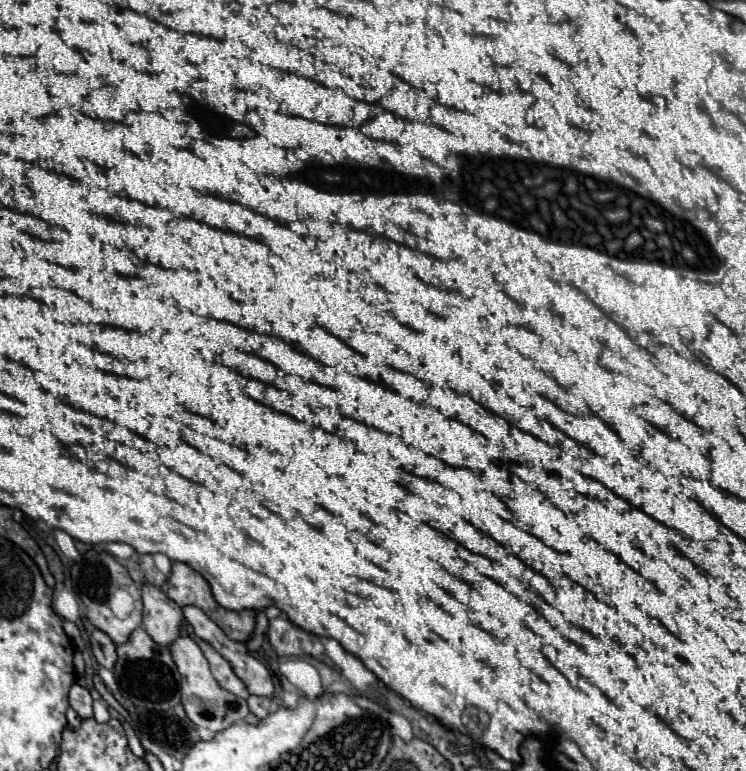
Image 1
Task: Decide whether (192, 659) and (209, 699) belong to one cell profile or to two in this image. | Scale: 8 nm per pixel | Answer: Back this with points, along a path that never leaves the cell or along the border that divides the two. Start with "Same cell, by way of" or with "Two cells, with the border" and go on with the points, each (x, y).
Same cell, by way of (194, 682)

